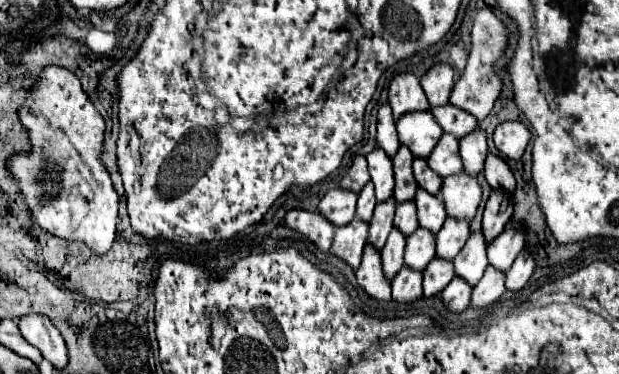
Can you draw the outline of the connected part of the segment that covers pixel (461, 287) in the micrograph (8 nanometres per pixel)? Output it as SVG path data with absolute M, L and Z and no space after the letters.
M453 277L453 281L445 287L445 291L441 293L445 305L451 309L451 311L463 311L469 301L471 301L471 293L473 293L473 287L461 279L461 277Z

